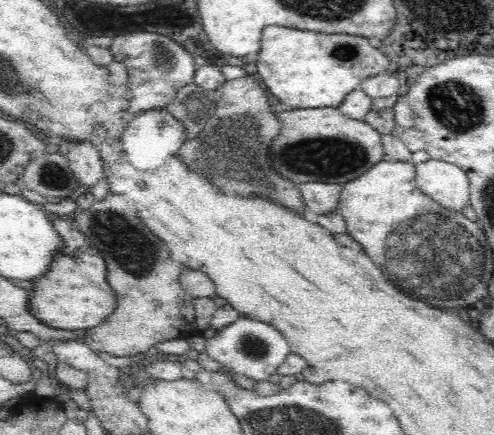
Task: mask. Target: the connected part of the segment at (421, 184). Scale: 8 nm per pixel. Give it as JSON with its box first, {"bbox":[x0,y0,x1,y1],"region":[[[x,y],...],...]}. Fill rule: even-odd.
{"bbox":[415,159,469,212],"region":[[[430,159],[415,165],[419,191],[436,204],[460,212],[469,203],[467,173],[456,164]]]}

